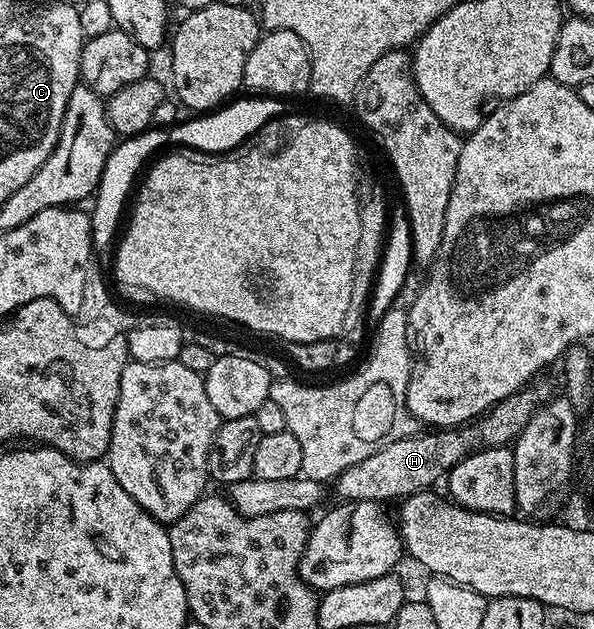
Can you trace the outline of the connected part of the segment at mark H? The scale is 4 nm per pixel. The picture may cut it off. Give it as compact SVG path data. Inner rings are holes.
M529 384L520 390L519 393L510 395L502 399L497 405L493 405L487 413L483 414L475 423L466 424L450 429L441 429L439 431L417 431L412 437L398 439L398 443L386 443L382 451L374 451L374 455L366 455L362 463L354 463L354 467L346 467L334 478L336 493L341 502L346 501L379 501L381 503L399 502L401 499L433 488L436 480L443 478L458 462L464 457L469 457L475 450L481 448L489 449L499 445L511 446L515 442L516 436L526 427L526 423L532 417L532 414L540 408L541 404L548 400L550 390L544 385Z

